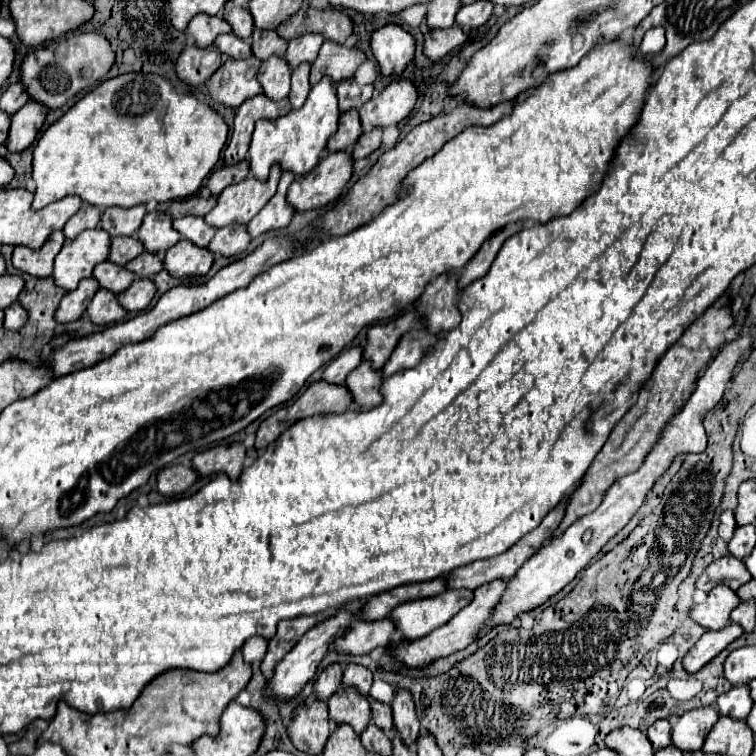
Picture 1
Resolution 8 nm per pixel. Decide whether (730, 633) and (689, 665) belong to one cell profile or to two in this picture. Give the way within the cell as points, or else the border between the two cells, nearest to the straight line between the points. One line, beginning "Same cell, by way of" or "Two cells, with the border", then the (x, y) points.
Same cell, by way of (706, 644), (691, 665)

